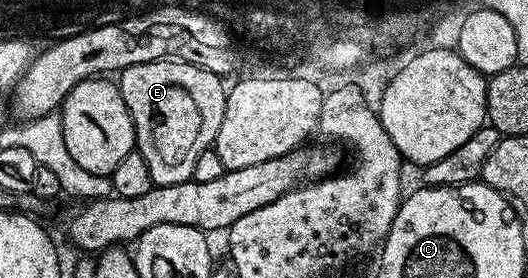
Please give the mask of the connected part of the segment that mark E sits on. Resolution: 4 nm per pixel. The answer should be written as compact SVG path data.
M169 58L142 62L119 73L120 93L132 115L136 131L135 151L146 158L153 185L174 186L192 179L198 158L204 151L215 145L218 130L222 130L222 118L226 114L226 84L215 72L189 64L186 60Z

